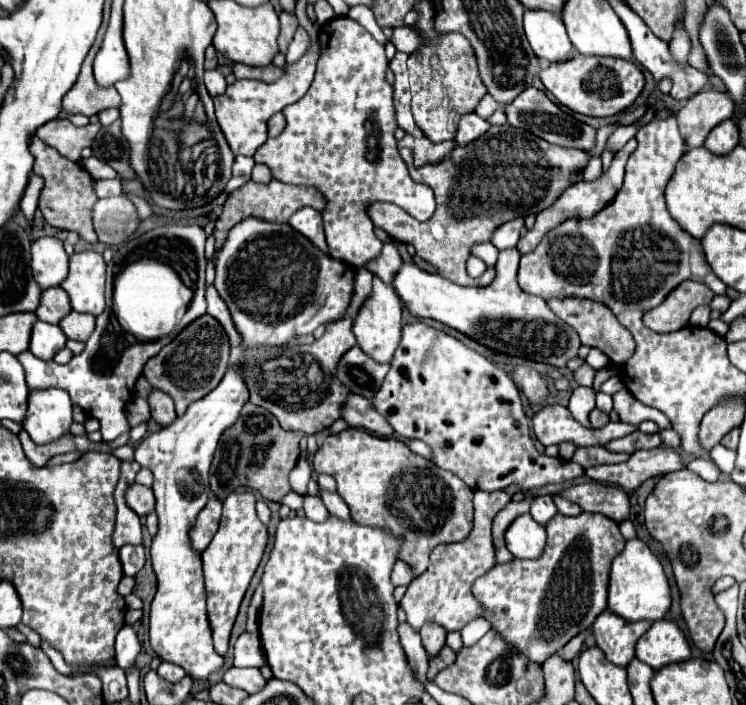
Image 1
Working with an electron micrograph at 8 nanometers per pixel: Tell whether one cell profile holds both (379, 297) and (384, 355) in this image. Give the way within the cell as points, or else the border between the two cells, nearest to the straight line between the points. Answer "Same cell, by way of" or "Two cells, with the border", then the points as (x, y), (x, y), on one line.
Same cell, by way of (380, 337)

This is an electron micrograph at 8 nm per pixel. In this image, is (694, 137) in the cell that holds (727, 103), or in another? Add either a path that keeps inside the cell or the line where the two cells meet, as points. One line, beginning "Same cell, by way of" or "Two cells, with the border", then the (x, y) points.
Same cell, by way of (719, 114)

